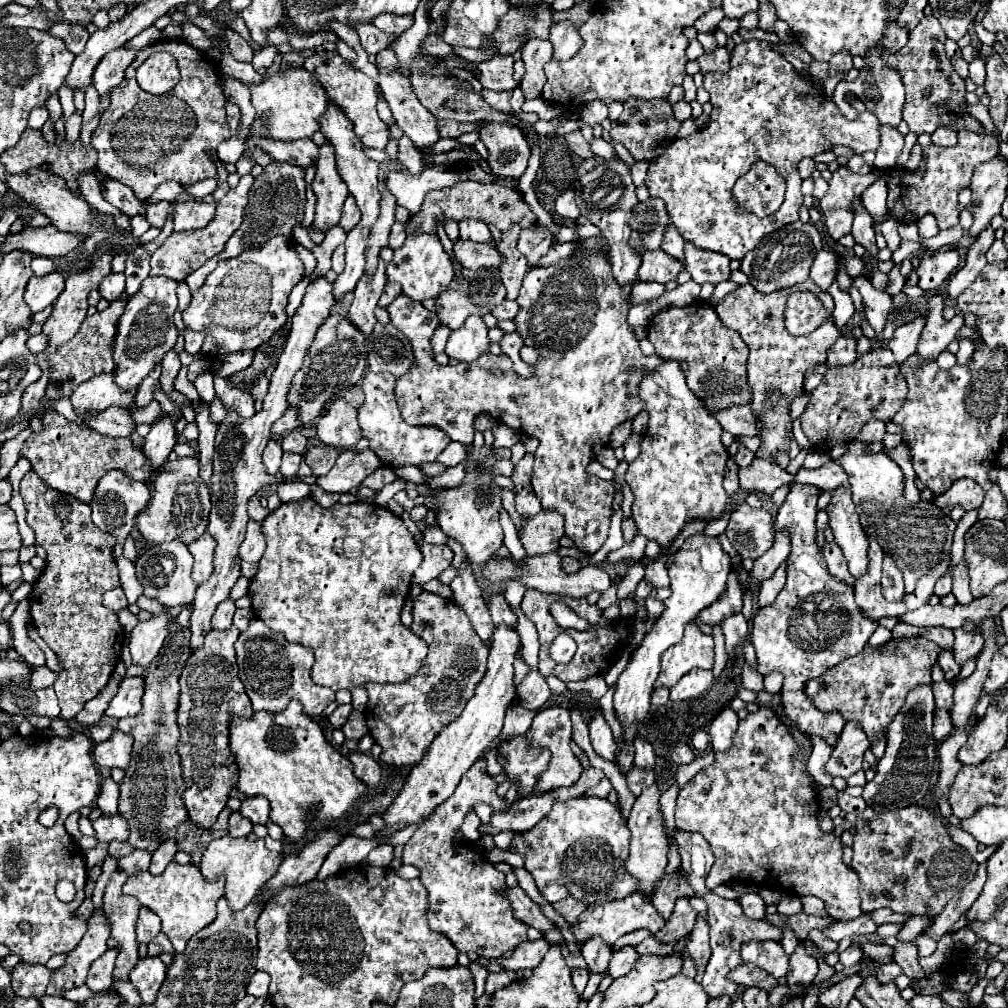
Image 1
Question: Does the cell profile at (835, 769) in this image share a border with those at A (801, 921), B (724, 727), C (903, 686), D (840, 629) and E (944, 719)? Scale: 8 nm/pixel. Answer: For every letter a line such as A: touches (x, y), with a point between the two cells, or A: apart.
A: apart
B: apart
C: touches (862, 729)
D: touches (839, 735)
E: apart

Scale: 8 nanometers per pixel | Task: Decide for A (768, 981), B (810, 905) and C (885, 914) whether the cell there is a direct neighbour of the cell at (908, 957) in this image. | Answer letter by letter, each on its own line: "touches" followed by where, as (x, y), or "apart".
A: apart
B: apart
C: apart

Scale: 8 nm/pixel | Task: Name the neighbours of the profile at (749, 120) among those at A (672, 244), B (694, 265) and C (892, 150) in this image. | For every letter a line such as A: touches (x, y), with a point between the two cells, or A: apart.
A: touches (679, 232)
B: touches (709, 250)
C: touches (880, 137)

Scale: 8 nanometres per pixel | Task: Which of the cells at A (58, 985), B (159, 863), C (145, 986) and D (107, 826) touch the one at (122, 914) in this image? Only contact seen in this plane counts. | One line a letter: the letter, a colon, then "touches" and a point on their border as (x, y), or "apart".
A: touches (106, 922)
B: apart
C: touches (132, 970)
D: apart

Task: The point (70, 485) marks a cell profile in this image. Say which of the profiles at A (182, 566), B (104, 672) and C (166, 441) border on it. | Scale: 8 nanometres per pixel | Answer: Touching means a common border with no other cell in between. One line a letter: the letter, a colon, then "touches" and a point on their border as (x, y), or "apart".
A: apart
B: touches (57, 489)
C: touches (147, 460)

